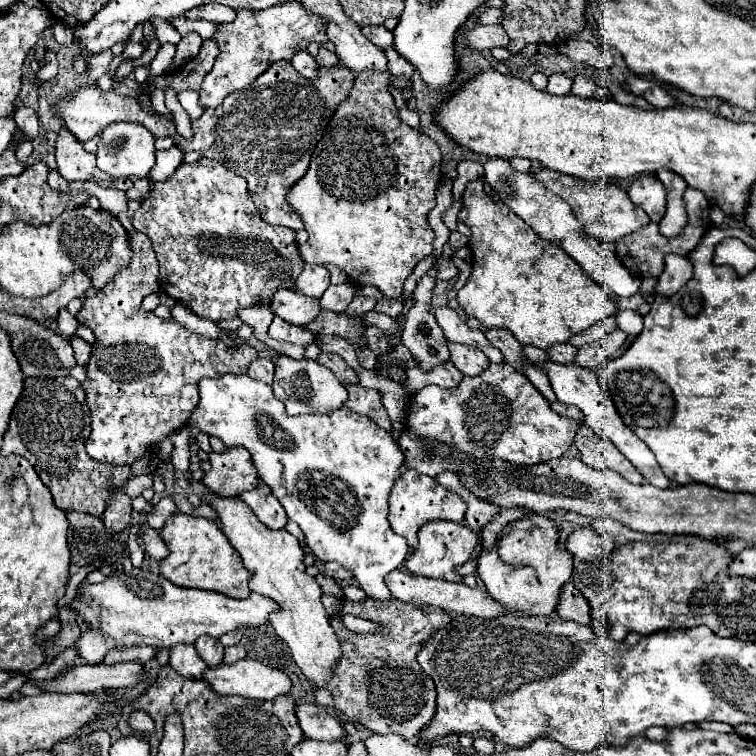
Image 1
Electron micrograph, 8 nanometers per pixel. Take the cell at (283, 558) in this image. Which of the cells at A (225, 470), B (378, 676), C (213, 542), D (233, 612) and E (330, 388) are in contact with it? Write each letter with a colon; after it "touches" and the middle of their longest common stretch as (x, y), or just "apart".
A: touches (220, 495)
B: touches (340, 648)
C: touches (236, 552)
D: touches (272, 600)
E: apart

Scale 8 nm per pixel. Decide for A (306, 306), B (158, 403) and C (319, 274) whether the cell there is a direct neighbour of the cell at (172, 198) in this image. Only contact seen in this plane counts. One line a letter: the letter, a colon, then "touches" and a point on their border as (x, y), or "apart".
A: touches (279, 290)
B: touches (154, 254)
C: touches (298, 276)

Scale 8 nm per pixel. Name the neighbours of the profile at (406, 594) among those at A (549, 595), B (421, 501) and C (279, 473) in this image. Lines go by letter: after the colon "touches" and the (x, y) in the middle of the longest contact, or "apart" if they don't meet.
A: touches (496, 600)
B: apart
C: touches (386, 583)

